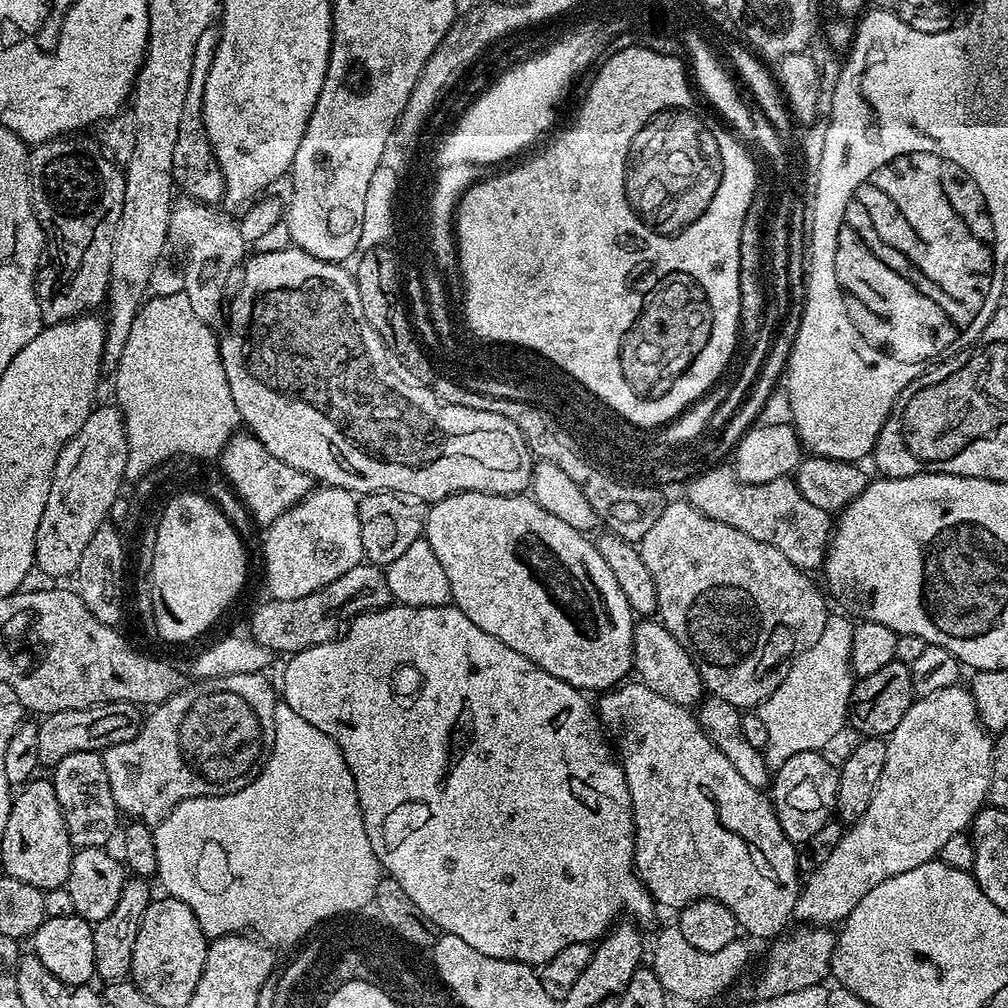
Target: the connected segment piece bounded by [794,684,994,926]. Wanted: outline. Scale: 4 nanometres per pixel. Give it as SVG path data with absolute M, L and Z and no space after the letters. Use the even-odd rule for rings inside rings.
M955 684L946 690L934 690L934 694L913 699L910 710L906 710L905 716L902 717L902 722L898 722L898 726L894 726L894 730L886 738L886 766L882 766L882 778L878 778L878 786L874 786L874 798L870 798L870 806L866 806L866 814L862 814L862 818L858 818L856 823L845 831L843 838L838 842L838 846L834 846L834 850L830 850L830 858L826 858L826 862L822 862L822 866L818 866L812 872L807 873L800 890L800 897L796 899L795 919L797 921L800 919L800 922L805 925L839 925L847 920L849 914L854 910L854 906L858 906L858 902L862 902L862 898L866 898L866 894L870 894L870 890L874 890L874 886L878 886L878 882L886 882L886 878L906 874L906 870L914 870L914 866L922 866L926 862L937 859L942 850L942 845L948 839L954 838L954 834L964 832L989 799L993 747L993 737L985 728L983 722L980 721L980 715L977 714L974 706L974 698L967 687Z

